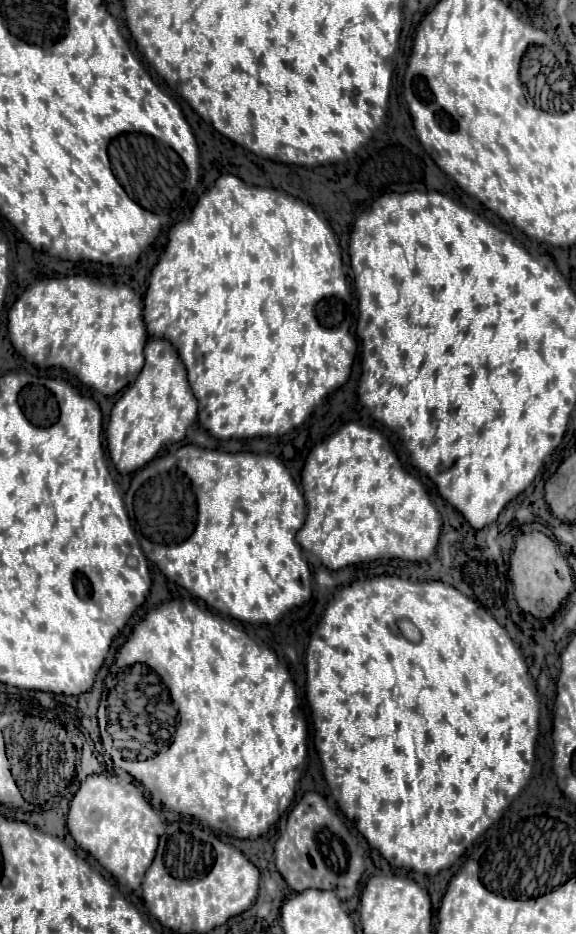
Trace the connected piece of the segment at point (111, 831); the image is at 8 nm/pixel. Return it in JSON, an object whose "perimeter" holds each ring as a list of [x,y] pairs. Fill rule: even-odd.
{"perimeter":[[[92,775],[80,783],[70,803],[66,825],[78,847],[88,851],[120,885],[136,891],[154,859],[158,839],[166,829],[166,821],[160,819],[164,817],[148,805],[136,785],[114,781],[106,775]]]}

